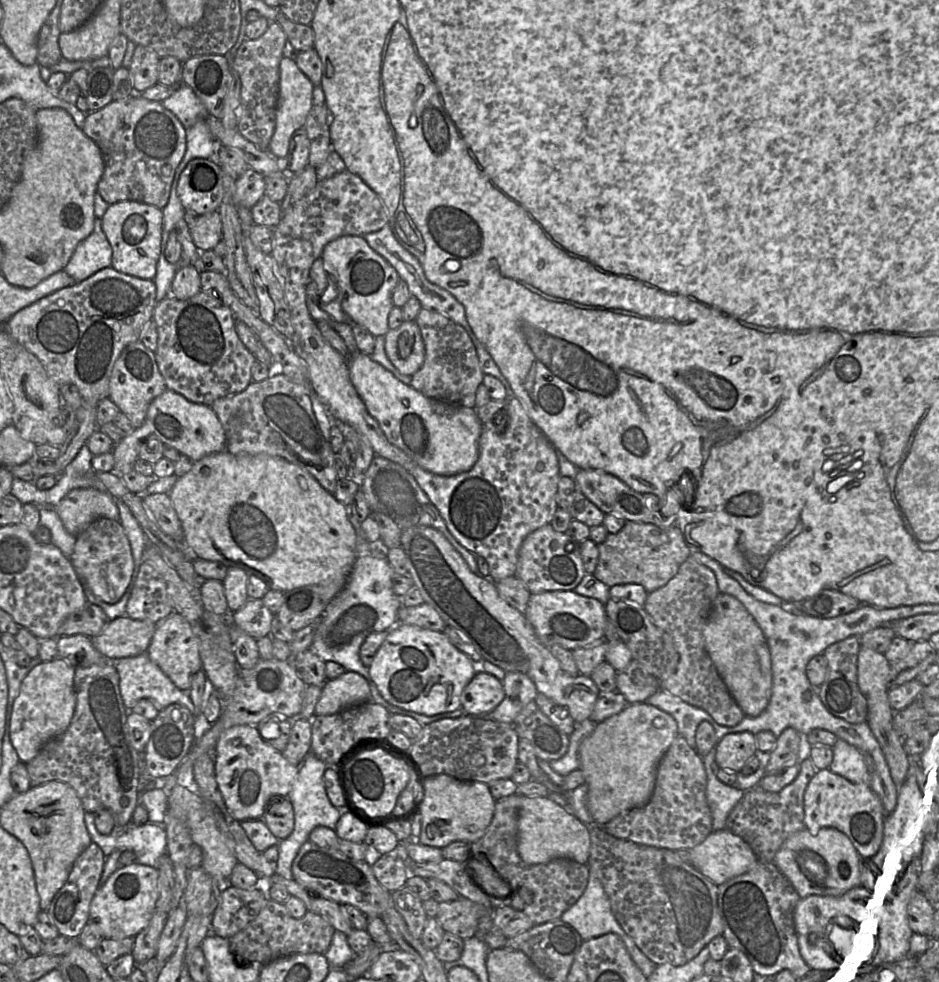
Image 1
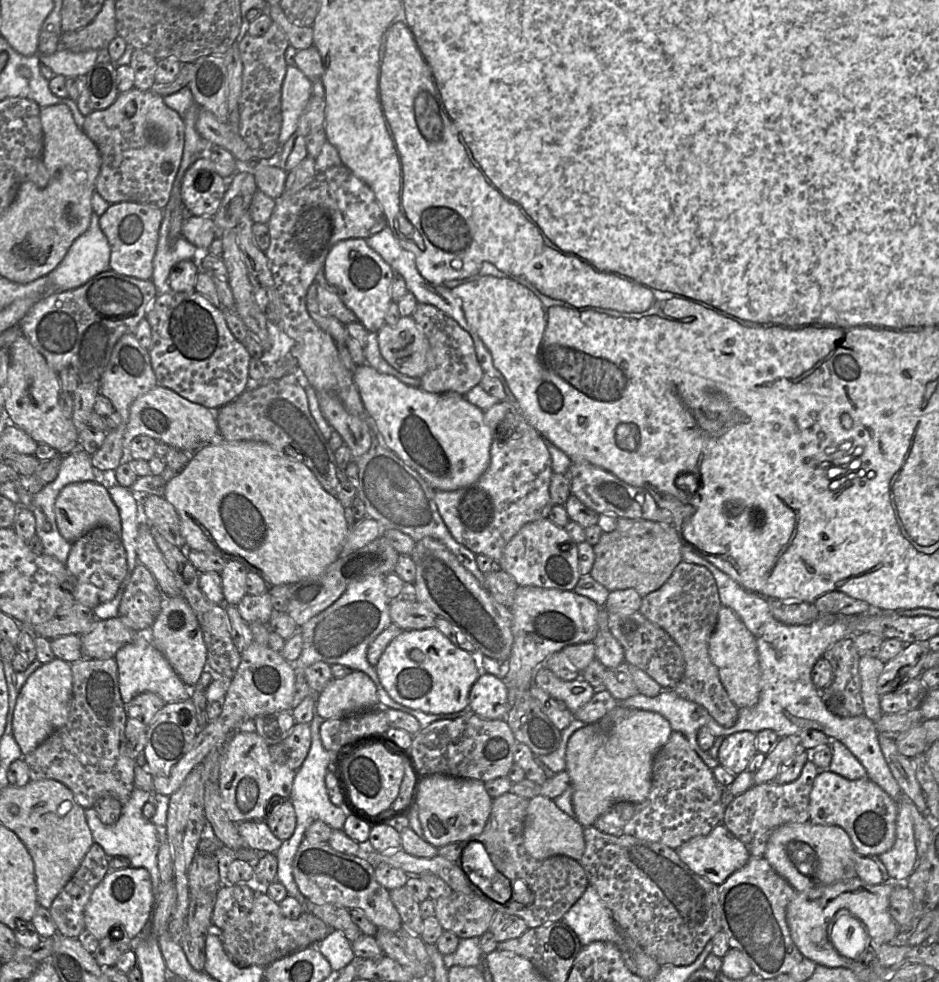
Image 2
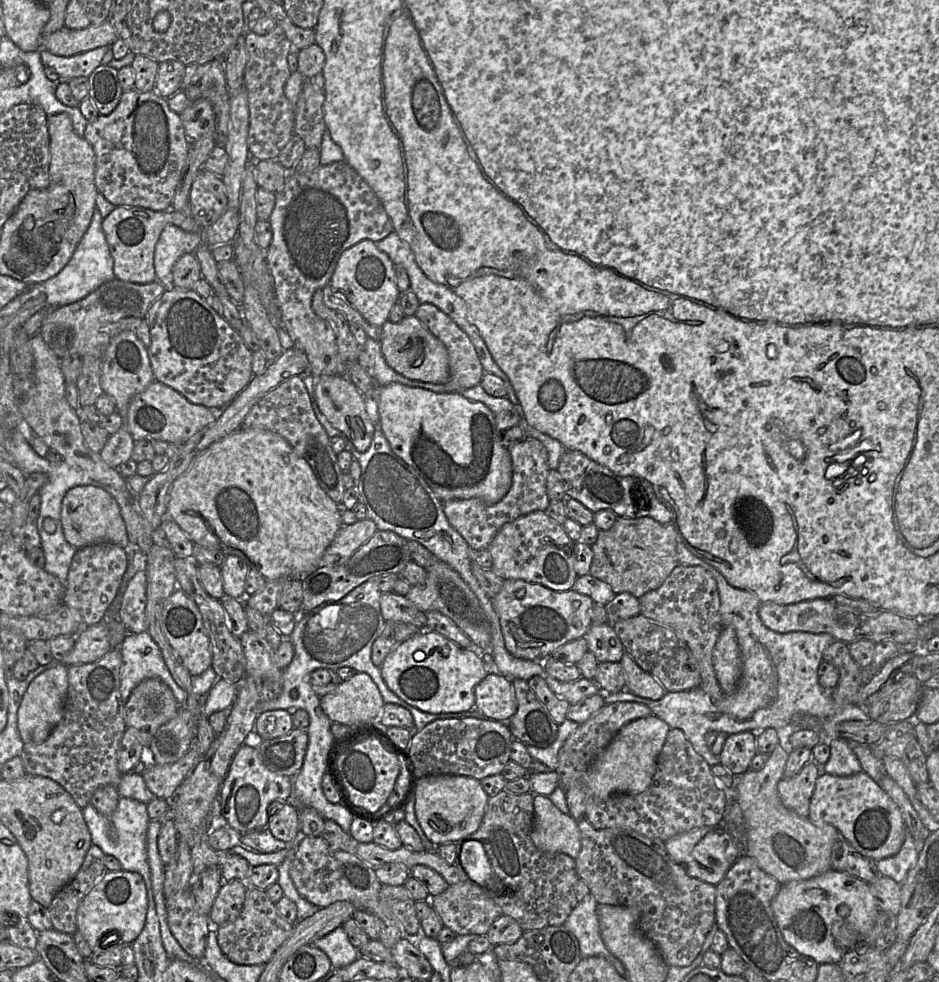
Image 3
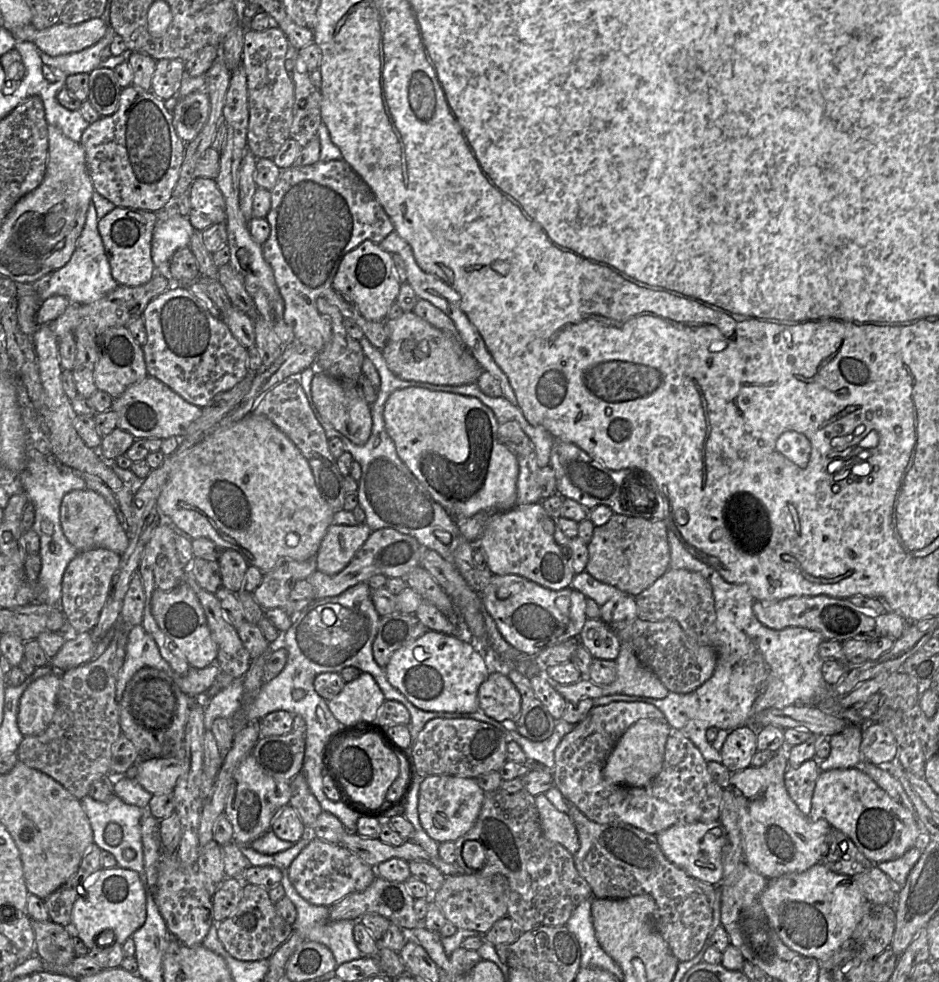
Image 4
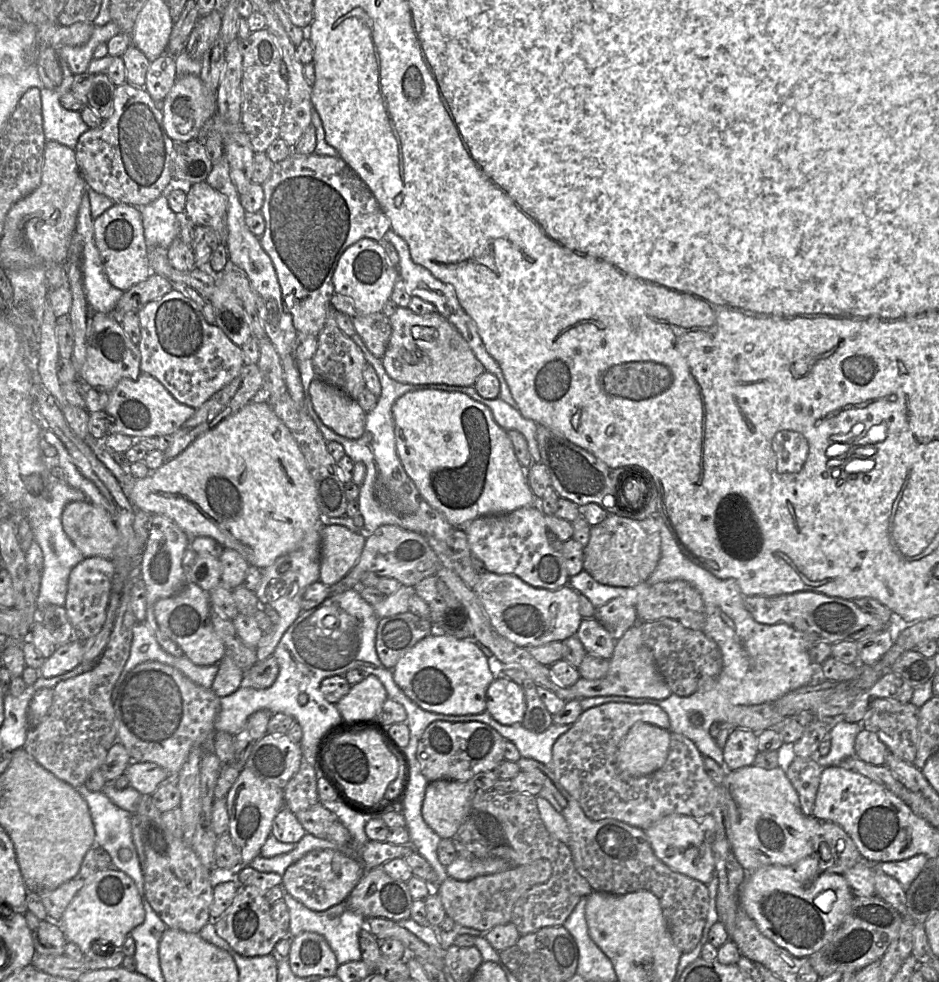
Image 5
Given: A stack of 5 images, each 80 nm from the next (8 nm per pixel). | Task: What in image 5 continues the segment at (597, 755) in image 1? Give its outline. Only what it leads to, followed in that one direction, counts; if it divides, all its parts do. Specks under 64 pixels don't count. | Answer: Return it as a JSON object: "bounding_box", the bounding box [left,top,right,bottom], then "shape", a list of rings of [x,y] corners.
{"bounding_box":[616,721,670,777],"shape":[[[638,721],[621,740],[616,762],[625,775],[641,777],[660,769],[668,756],[670,731]]]}

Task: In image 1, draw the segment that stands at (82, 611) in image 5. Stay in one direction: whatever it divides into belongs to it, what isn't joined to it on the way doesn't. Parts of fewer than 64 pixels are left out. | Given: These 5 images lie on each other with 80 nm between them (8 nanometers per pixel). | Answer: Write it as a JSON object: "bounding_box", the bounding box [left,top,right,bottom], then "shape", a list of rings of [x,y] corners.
{"bounding_box":[70,518,134,604],"shape":[[[99,518],[91,523],[78,537],[70,561],[81,581],[86,582],[92,593],[109,604],[117,603],[125,594],[133,575],[134,560],[130,542],[120,521]]]}

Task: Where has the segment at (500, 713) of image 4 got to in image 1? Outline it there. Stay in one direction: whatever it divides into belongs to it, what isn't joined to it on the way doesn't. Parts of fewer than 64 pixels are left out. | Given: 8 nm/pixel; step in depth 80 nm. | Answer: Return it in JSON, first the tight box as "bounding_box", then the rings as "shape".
{"bounding_box":[461,671,504,717],"shape":[[[485,671],[478,672],[462,692],[461,708],[468,715],[482,717],[497,708],[504,698],[502,682]]]}

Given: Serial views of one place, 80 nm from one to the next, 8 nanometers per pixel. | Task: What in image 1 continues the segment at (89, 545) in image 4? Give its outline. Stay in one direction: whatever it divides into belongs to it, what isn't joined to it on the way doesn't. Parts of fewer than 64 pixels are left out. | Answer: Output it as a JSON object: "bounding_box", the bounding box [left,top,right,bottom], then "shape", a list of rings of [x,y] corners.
{"bounding_box":[55,488,120,538],"shape":[[[95,488],[70,491],[55,506],[66,531],[76,538],[95,520],[108,518],[120,521],[116,500]]]}

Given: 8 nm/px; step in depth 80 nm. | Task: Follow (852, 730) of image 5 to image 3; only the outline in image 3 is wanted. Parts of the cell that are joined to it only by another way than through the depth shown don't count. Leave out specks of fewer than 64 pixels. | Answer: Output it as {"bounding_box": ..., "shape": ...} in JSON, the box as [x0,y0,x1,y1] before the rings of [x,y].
{"bounding_box":[822,740,862,776],"shape":[[[822,740],[830,746],[830,757],[824,764],[824,771],[831,775],[850,776],[862,771],[859,760],[850,747],[848,740]]]}

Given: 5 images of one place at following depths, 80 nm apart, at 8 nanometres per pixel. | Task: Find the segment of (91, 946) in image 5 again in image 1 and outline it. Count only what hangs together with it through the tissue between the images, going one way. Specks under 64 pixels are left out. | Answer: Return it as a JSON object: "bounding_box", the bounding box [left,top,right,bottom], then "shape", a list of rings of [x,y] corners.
{"bounding_box":[89,862,158,938],"shape":[[[135,862],[120,867],[97,889],[90,904],[89,922],[101,930],[104,938],[134,938],[149,924],[157,910],[158,878],[158,869],[151,866]]]}

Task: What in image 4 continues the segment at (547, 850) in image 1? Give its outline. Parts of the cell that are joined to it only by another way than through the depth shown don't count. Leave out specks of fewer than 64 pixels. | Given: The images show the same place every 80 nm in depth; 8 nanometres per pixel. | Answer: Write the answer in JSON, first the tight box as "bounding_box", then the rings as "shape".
{"bounding_box":[535,794,580,855],"shape":[[[545,794],[536,795],[535,802],[545,838],[561,844],[574,855],[580,843],[575,825],[568,814],[558,811]]]}

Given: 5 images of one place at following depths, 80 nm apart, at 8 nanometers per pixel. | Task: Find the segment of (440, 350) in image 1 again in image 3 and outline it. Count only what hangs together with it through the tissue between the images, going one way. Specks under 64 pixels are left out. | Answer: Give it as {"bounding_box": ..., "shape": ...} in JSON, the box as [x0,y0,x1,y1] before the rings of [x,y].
{"bounding_box":[415,303,485,392],"shape":[[[430,303],[420,304],[415,312],[415,317],[445,346],[448,353],[449,380],[445,383],[447,392],[458,392],[473,388],[480,384],[485,373],[479,361],[475,348],[458,325],[444,312]]]}

